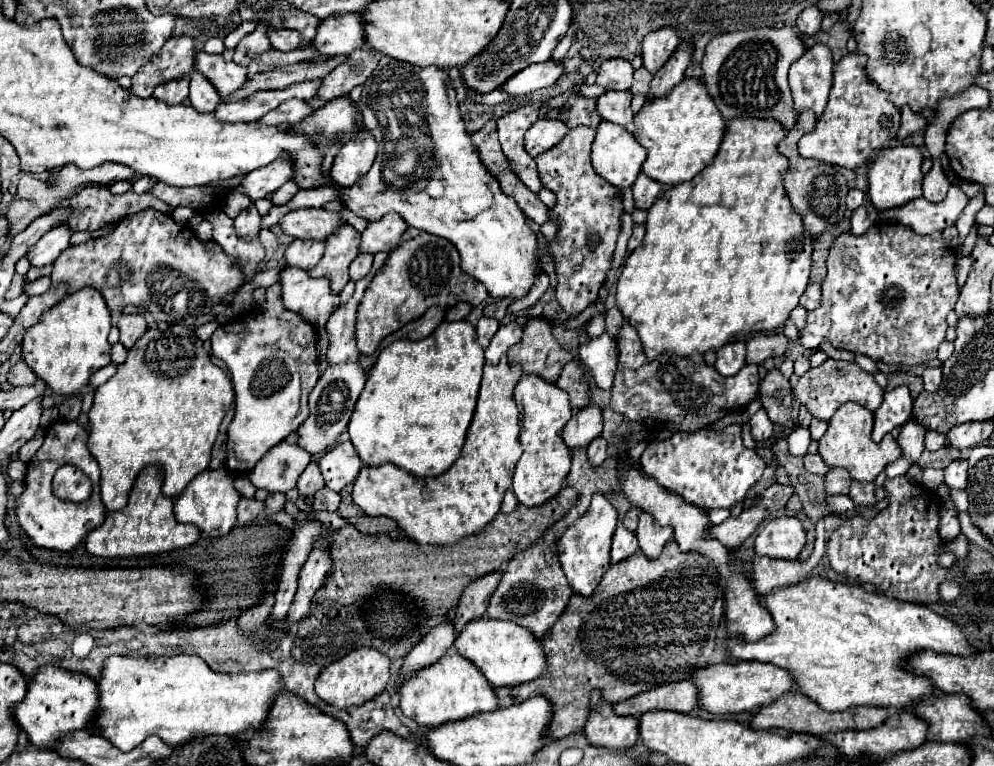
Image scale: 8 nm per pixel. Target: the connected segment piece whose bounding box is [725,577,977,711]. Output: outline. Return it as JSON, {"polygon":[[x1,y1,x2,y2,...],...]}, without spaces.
{"polygon":[[809,577,805,581,799,581,795,585,787,585,787,587,777,587,773,589,771,593,767,595,759,595,759,603,765,603,765,609,773,615,773,623,775,623,775,629,773,633,769,633,767,637,763,637,761,641,755,641,755,643,745,643,741,637,733,637,729,635,725,639,725,649,727,649,727,655,733,657,733,659,753,659,753,661,761,661,761,663,773,663,781,669,787,669,791,673,791,679,795,681,797,689,809,697,813,703,821,705,821,709,825,711,845,711,849,709,851,705,871,705,871,707,891,707,891,709,911,709,911,705,921,699,921,697,927,697,927,695,933,695,933,685,931,681,927,679,921,679,921,677,915,677,911,675,909,671,903,669,907,657,911,653,915,653,917,649,931,649,935,653,951,653,951,655,973,655,977,649,971,647,967,641,965,641,965,635,963,631,951,623,949,619,929,611,927,607,921,607,921,605,915,605,915,603,907,603,907,601,899,601,899,599,893,599,893,597,887,597,885,595,879,595,879,593,871,593,867,589,863,589,861,585,851,585,851,583,835,583,835,581,829,581,829,579,823,579,823,577]]}

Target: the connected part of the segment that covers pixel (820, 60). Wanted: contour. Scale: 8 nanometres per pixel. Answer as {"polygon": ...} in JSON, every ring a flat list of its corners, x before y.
{"polygon":[[815,45,807,49,807,53,793,63,789,85,797,113,811,109,821,115,833,85,833,55,829,47]]}

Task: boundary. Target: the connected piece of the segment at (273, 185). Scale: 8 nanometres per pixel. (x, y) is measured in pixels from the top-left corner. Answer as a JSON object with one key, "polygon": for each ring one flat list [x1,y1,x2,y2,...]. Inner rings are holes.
{"polygon":[[281,155,277,163,271,163,269,167,263,167,245,175,239,185,243,187,251,203,255,203,257,199,263,199,269,193,277,191,283,183,291,181,291,175,293,175,293,165,289,163,289,155]]}

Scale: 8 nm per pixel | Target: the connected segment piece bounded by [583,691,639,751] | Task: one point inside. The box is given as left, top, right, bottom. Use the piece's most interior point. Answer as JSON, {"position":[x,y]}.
{"position":[603,728]}

